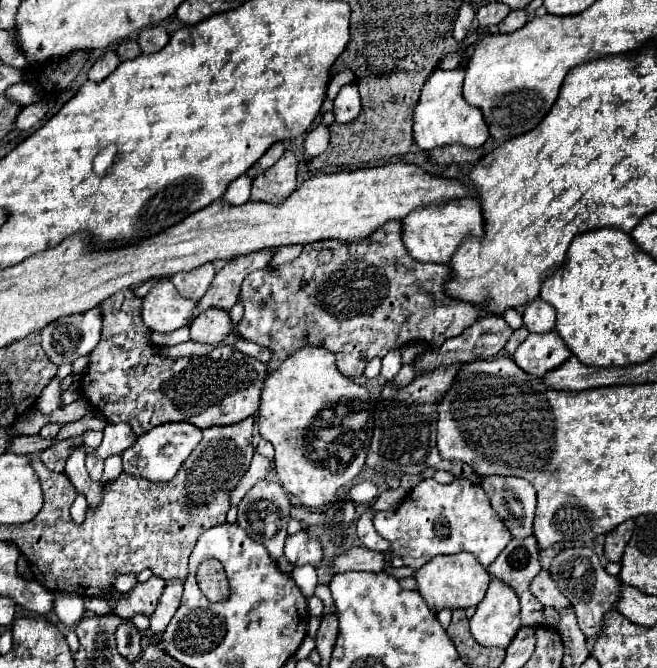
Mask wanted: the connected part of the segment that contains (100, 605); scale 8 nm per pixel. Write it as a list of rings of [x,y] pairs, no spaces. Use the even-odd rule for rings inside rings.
[[[86,597],[84,605],[86,605],[88,611],[92,611],[96,615],[104,615],[104,613],[112,611],[112,609],[108,609],[108,601],[102,599],[102,597]]]

